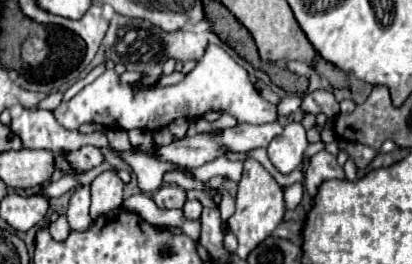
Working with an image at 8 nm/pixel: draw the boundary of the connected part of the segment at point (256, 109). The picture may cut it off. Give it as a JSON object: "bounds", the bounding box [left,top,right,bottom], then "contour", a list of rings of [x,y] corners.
{"bounds":[54,43,278,131],"contour":[[[210,43],[206,53],[198,59],[196,67],[176,85],[152,87],[152,89],[132,89],[132,85],[118,83],[118,73],[114,69],[104,71],[94,83],[86,85],[68,103],[60,103],[54,111],[58,123],[66,129],[78,129],[82,123],[102,123],[114,129],[146,129],[154,131],[170,125],[178,117],[198,119],[208,109],[220,109],[234,115],[240,123],[262,125],[278,119],[276,105],[266,101],[252,85],[248,71],[234,61],[234,57],[222,45]]]}

